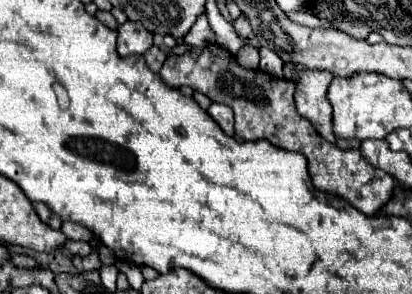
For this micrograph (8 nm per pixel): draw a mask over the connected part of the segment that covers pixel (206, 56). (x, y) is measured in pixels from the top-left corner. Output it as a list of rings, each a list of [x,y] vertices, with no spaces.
[[[216,43],[204,49],[192,47],[190,53],[168,57],[160,69],[160,77],[174,89],[190,85],[194,91],[204,93],[208,99],[232,107],[236,115],[238,139],[268,139],[280,149],[306,155],[310,177],[320,191],[344,197],[366,215],[376,215],[390,201],[390,195],[394,191],[394,177],[382,169],[370,167],[364,155],[360,155],[360,149],[344,149],[342,161],[342,149],[326,143],[326,139],[322,139],[318,131],[314,131],[312,123],[298,115],[294,105],[294,81],[278,79],[264,71],[244,69],[236,63],[234,55],[228,49]]]

